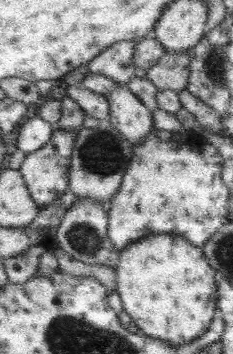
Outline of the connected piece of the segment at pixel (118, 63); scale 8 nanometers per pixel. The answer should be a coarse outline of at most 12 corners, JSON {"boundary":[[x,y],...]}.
{"boundary":[[120,41],[87,64],[89,73],[127,85],[138,41]]}

